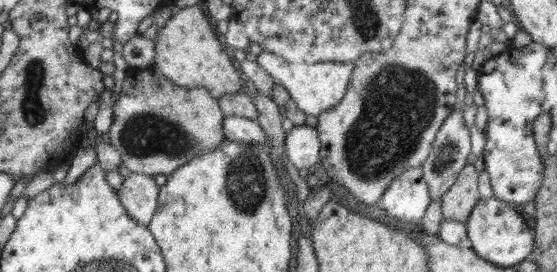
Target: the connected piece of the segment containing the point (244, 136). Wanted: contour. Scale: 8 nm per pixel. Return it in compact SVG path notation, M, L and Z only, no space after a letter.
M225 116L224 137L230 142L242 142L248 146L267 147L264 130L254 119L241 116Z

